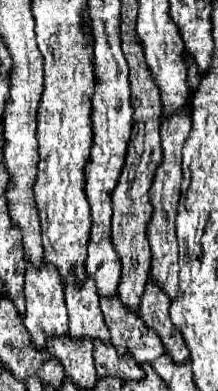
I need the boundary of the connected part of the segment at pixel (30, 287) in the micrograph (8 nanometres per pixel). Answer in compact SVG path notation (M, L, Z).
M43 262L43 268L35 268L33 264L27 264L25 298L27 298L27 310L25 310L23 322L33 338L33 344L39 350L45 348L45 340L49 336L67 334L67 308L65 308L65 300L63 300L63 282L61 282L61 274L55 264Z

